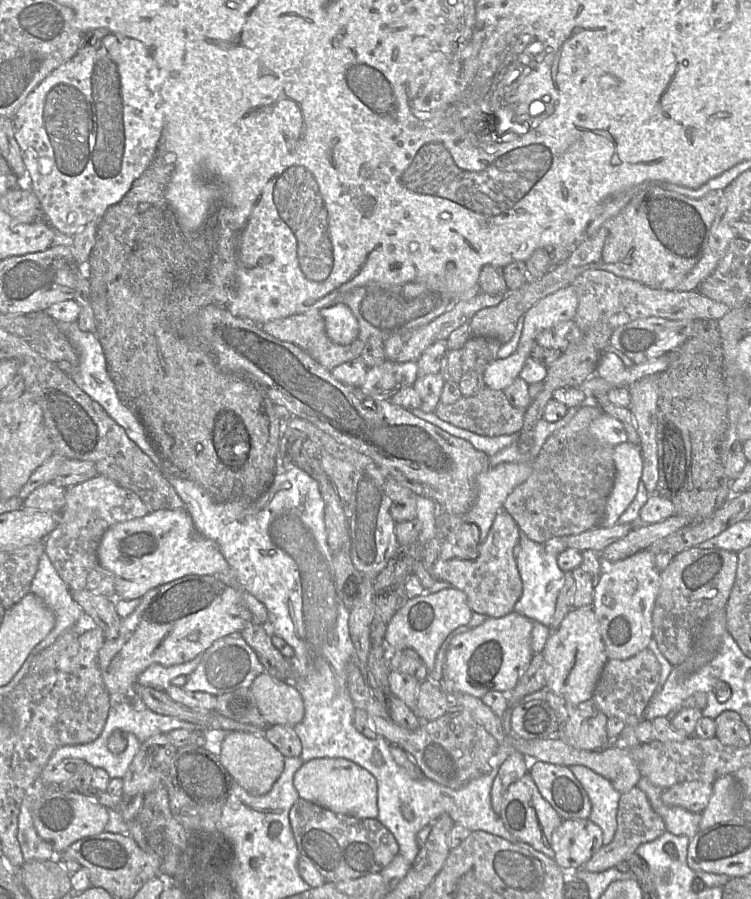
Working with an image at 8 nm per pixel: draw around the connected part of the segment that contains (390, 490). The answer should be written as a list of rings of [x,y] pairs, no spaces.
[[[387,476],[386,495],[391,501],[390,514],[395,521],[405,522],[417,517],[417,495],[400,485],[393,477]]]

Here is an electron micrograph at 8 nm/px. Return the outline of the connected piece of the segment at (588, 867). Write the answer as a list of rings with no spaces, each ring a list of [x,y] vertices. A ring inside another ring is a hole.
[[[635,786],[621,795],[617,810],[617,829],[613,840],[603,845],[582,868],[589,872],[603,872],[615,868],[619,862],[626,861],[630,855],[635,853],[640,845],[655,840],[665,831],[663,819],[654,811],[644,791]]]

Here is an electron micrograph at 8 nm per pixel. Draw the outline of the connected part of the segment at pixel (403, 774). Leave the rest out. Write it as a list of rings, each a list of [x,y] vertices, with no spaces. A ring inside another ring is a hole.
[[[284,463],[284,464],[281,464],[281,469],[279,473],[276,474],[273,484],[271,485],[269,490],[264,495],[262,495],[257,501],[251,504],[241,504],[239,502],[226,502],[226,503],[216,502],[212,499],[212,497],[208,494],[208,492],[203,487],[201,487],[200,485],[198,485],[197,483],[193,481],[174,477],[174,476],[167,476],[167,478],[170,484],[173,486],[173,488],[177,492],[177,494],[179,495],[179,497],[184,502],[185,509],[190,514],[197,531],[200,534],[202,534],[204,537],[211,539],[218,544],[222,555],[224,556],[224,558],[226,559],[229,565],[229,573],[220,573],[220,574],[232,575],[233,580],[234,580],[234,585],[236,586],[236,588],[250,593],[251,595],[253,595],[255,598],[257,598],[259,601],[261,601],[266,606],[268,610],[268,614],[269,614],[269,619],[268,619],[268,622],[263,625],[268,625],[268,628],[270,629],[272,634],[275,634],[281,637],[294,650],[294,657],[290,659],[290,662],[291,662],[291,675],[290,676],[293,676],[295,679],[293,680],[290,679],[290,682],[287,682],[287,683],[291,684],[299,691],[299,693],[302,696],[303,703],[304,703],[305,712],[304,712],[303,720],[293,727],[295,733],[298,735],[301,741],[301,744],[302,744],[302,751],[301,751],[301,755],[299,756],[300,759],[305,763],[315,758],[345,758],[350,761],[353,761],[354,763],[358,764],[362,768],[369,771],[374,776],[374,778],[376,779],[376,783],[377,783],[378,815],[376,818],[394,835],[398,843],[398,846],[399,846],[399,854],[401,854],[410,864],[412,864],[413,861],[415,860],[419,852],[419,848],[426,842],[427,837],[431,831],[431,824],[442,814],[448,814],[454,821],[454,824],[460,824],[466,827],[467,829],[469,829],[470,831],[483,830],[488,833],[492,833],[494,835],[500,836],[510,841],[511,843],[515,841],[522,842],[526,844],[527,850],[528,850],[528,846],[534,848],[530,844],[520,840],[519,838],[511,834],[506,829],[502,819],[493,810],[492,805],[491,805],[492,784],[493,784],[495,777],[498,774],[499,768],[501,767],[503,762],[512,753],[516,752],[516,749],[509,742],[500,742],[496,753],[490,760],[490,771],[488,773],[471,780],[469,783],[467,783],[465,786],[463,786],[460,789],[451,789],[427,777],[422,777],[419,779],[411,778],[409,774],[394,761],[390,753],[390,750],[389,750],[390,743],[386,739],[384,739],[383,737],[379,735],[374,739],[369,739],[365,737],[364,735],[362,735],[355,728],[353,724],[353,719],[354,719],[354,711],[356,708],[354,707],[354,704],[350,697],[348,686],[347,686],[348,664],[351,663],[356,657],[356,651],[355,651],[353,642],[350,638],[349,628],[348,628],[350,610],[347,609],[346,606],[343,604],[342,599],[339,595],[339,590],[336,585],[333,557],[332,557],[330,548],[328,546],[328,541],[327,541],[328,534],[327,534],[327,530],[326,530],[326,526],[324,522],[324,502],[321,497],[318,481],[314,479],[313,477],[311,477],[304,470],[297,467],[296,465],[291,464],[291,463]],[[404,803],[408,804],[413,811],[413,819],[410,821],[404,819],[400,812],[400,807]]]

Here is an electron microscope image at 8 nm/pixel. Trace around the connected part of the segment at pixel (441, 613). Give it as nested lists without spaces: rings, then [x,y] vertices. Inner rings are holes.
[[[455,587],[410,598],[388,624],[386,646],[388,650],[413,649],[425,663],[427,670],[432,671],[442,643],[453,630],[469,624],[472,614],[466,594]]]

